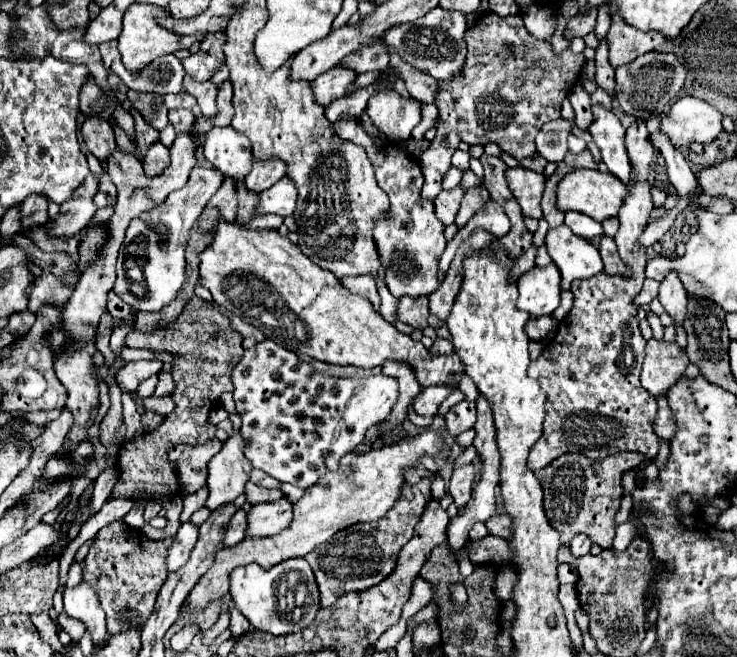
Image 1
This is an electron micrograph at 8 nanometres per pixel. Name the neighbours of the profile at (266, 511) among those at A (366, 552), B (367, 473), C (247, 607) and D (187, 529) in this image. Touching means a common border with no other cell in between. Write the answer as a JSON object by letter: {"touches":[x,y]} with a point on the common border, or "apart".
{"A":"apart","B":{"touches":[279,531]},"C":"apart","D":"apart"}

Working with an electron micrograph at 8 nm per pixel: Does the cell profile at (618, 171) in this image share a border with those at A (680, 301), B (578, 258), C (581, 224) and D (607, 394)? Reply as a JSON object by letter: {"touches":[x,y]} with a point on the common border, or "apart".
{"A":"apart","B":"apart","C":"apart","D":{"touches":[628,156]}}

